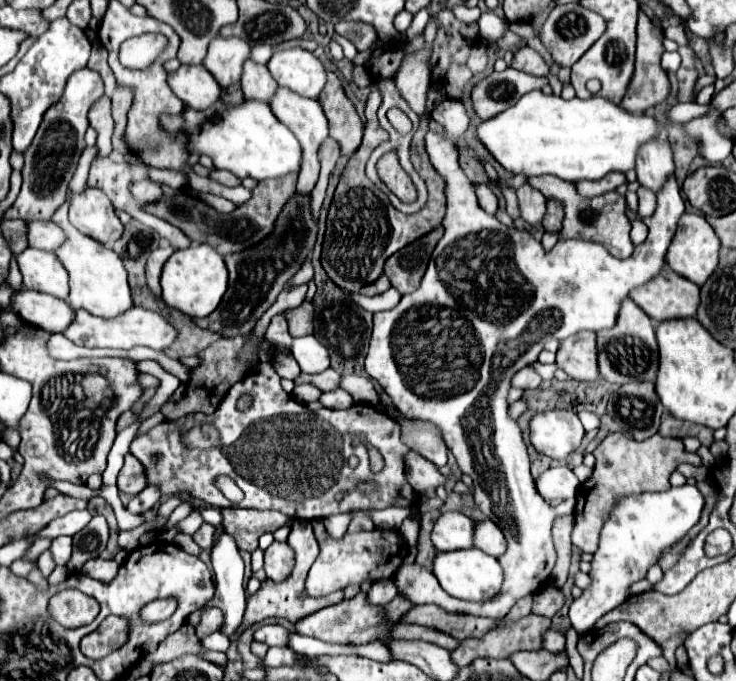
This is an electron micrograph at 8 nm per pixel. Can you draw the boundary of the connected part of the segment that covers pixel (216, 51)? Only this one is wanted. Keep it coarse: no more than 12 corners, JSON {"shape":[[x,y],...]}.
{"shape":[[215,37],[203,61],[225,89],[241,81],[251,45]]}

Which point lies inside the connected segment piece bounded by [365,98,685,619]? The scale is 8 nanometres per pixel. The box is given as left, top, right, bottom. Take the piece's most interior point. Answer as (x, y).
(490, 297)

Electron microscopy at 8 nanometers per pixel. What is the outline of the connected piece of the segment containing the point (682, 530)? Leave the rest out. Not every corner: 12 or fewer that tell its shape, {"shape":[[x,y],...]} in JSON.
{"shape":[[697,485],[625,497],[601,531],[591,587],[589,631],[645,579],[705,505]]}

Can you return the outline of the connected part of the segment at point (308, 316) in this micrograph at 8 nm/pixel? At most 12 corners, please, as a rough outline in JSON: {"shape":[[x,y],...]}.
{"shape":[[313,305],[285,311],[293,337],[313,333]]}

